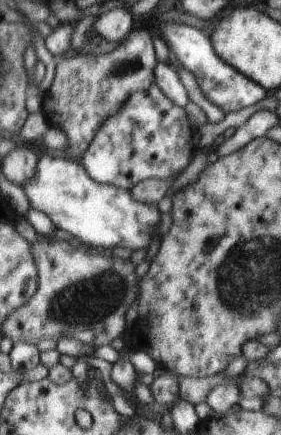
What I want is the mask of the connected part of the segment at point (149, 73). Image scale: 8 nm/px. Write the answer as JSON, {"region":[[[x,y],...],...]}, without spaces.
{"region":[[[134,28],[121,39],[118,47],[113,51],[101,55],[81,55],[73,56],[66,60],[61,60],[55,69],[55,76],[46,93],[42,94],[43,112],[47,117],[50,126],[58,128],[68,139],[66,153],[74,159],[80,159],[90,147],[96,131],[100,131],[100,124],[110,115],[115,114],[123,103],[134,93],[140,90],[147,90],[151,83],[155,83],[155,65],[158,63],[156,53],[152,44],[152,34],[147,28]]]}

